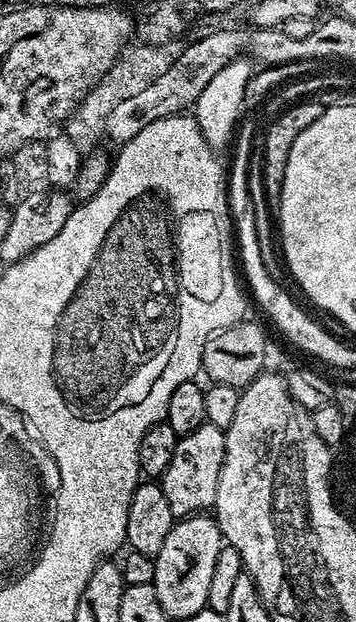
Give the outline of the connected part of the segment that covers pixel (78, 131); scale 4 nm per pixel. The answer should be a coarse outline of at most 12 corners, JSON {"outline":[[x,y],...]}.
{"outline":[[133,43],[65,123],[77,148],[94,148],[118,103],[162,76],[183,51]]}

